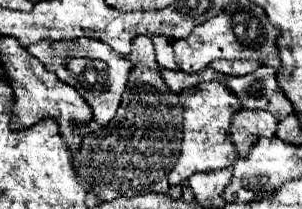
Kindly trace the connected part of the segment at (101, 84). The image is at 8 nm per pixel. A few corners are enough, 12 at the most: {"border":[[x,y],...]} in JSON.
{"border":[[92,38],[44,40],[26,50],[76,88],[92,120],[116,114],[132,64]]}

